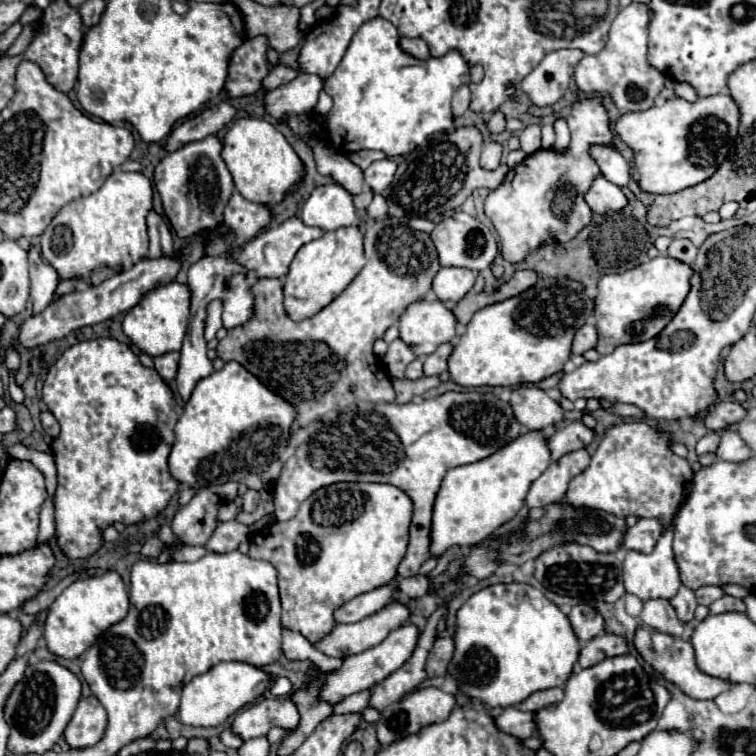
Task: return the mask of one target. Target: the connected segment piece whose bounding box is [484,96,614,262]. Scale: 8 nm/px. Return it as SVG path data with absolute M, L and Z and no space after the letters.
M592 96L574 102L566 122L570 128L570 144L566 150L536 150L526 156L522 164L512 168L504 182L486 198L484 210L500 234L502 258L506 262L524 260L530 250L538 248L550 236L558 242L568 242L590 224L592 210L586 204L584 194L592 186L594 178L600 176L598 164L590 158L590 146L604 144L614 148L610 118L602 98Z

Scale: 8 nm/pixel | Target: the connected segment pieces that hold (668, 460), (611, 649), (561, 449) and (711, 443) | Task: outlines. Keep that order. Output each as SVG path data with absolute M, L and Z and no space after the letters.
M646 422L608 428L588 470L570 480L570 486L560 502L568 506L604 510L614 516L656 516L664 522L664 526L668 526L692 488L690 464L672 454L668 446L670 436L650 428Z
M600 634L596 638L592 638L590 642L586 642L580 650L580 666L582 668L590 668L606 658L612 658L612 656L620 656L620 654L626 654L628 652L628 642L624 636L620 634Z
M580 420L578 422L570 422L568 426L564 426L562 430L554 432L548 442L550 442L550 452L552 452L552 460L558 460L560 456L580 450L584 446L588 446L594 440L594 430L584 426Z
M708 432L708 434L698 442L696 452L698 452L698 456L700 456L700 454L706 454L706 452L716 452L718 444L720 444L720 434L718 434L718 432Z

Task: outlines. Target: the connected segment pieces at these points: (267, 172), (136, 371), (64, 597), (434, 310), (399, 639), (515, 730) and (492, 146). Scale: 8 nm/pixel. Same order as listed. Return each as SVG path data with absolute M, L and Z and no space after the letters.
M238 118L222 136L222 158L234 178L236 190L250 202L276 206L298 186L306 174L304 162L288 144L282 132L262 118Z
M114 338L86 340L68 348L48 370L42 398L62 428L50 444L58 472L58 486L52 498L56 544L70 560L88 558L102 546L102 530L106 526L114 522L136 524L154 518L176 494L178 482L168 470L168 454L178 422L174 412L176 400L158 372L142 366L128 344L120 344Z
M104 572L86 580L72 582L48 608L46 626L44 626L44 640L48 650L62 658L78 658L84 650L88 650L94 640L120 622L128 612L128 588L124 586L118 572Z
M420 300L400 316L400 338L412 346L418 358L432 354L440 344L452 342L456 334L454 314L440 302Z
M404 624L398 630L392 630L378 646L372 646L370 650L364 650L362 654L354 654L354 656L346 658L340 670L328 674L328 678L322 686L320 698L330 704L336 704L338 700L342 700L348 694L354 694L354 692L360 692L360 690L380 684L384 678L388 678L394 670L398 670L410 658L410 654L416 648L418 636L420 636L420 630L416 624Z
M506 708L500 716L496 716L496 724L500 730L506 734L512 734L520 740L526 740L536 734L536 722L534 722L534 712L522 712L516 708Z
M486 142L480 158L480 166L484 170L496 170L500 166L500 156L502 156L502 146L498 142Z

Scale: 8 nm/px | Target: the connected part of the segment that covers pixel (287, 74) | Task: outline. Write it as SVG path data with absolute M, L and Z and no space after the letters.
M278 64L278 66L274 66L274 68L270 70L270 74L264 78L262 86L264 86L266 90L274 90L274 88L278 88L278 86L294 80L296 76L298 76L296 68L288 66L288 64Z

